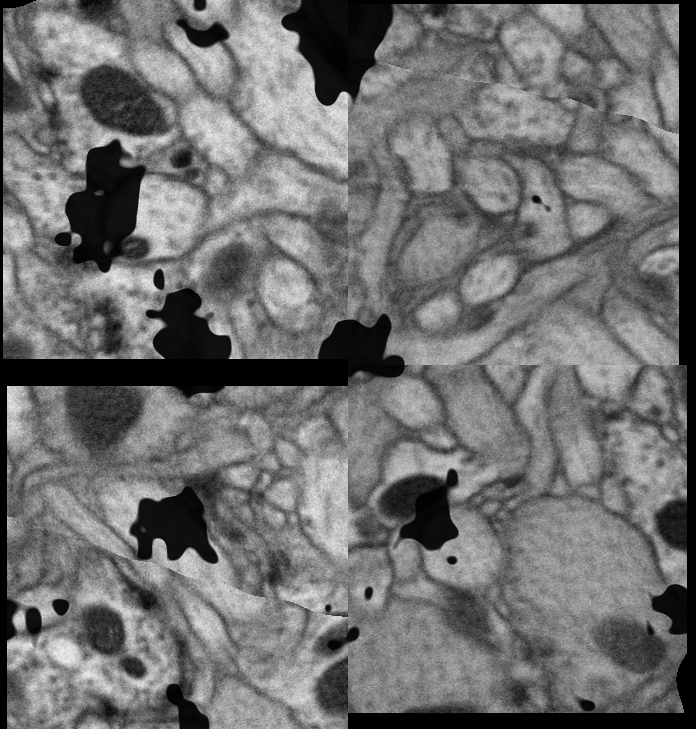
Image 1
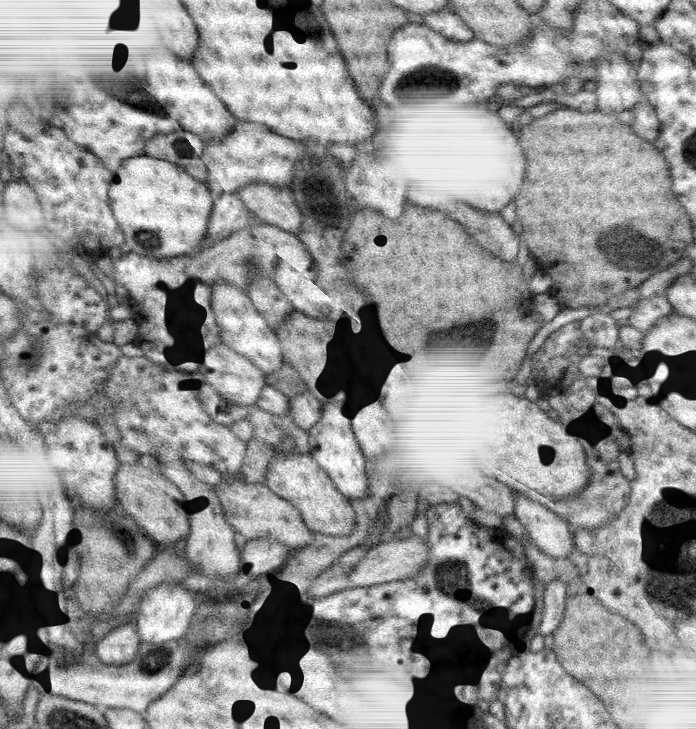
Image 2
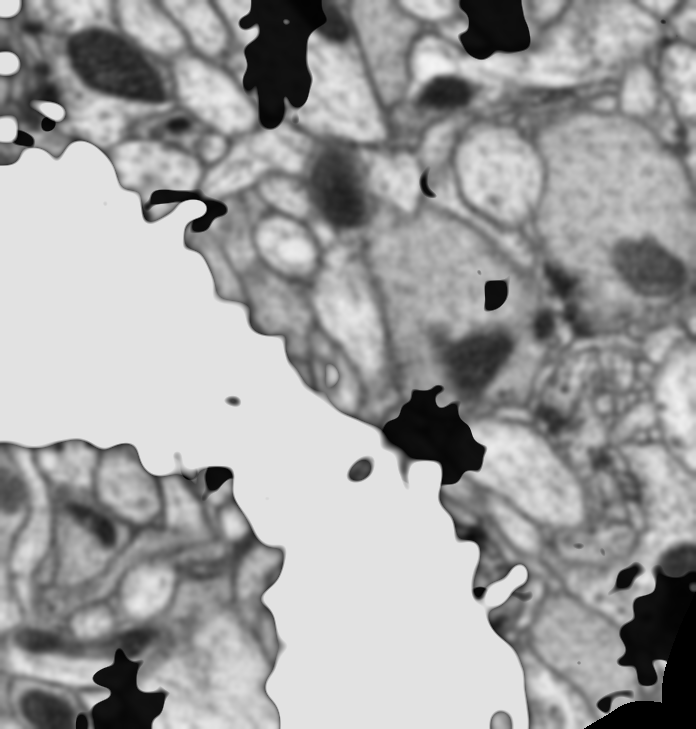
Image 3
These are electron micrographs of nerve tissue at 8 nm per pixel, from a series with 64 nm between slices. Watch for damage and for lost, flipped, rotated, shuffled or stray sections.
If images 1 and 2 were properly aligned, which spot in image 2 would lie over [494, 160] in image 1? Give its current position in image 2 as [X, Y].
[162, 480]

